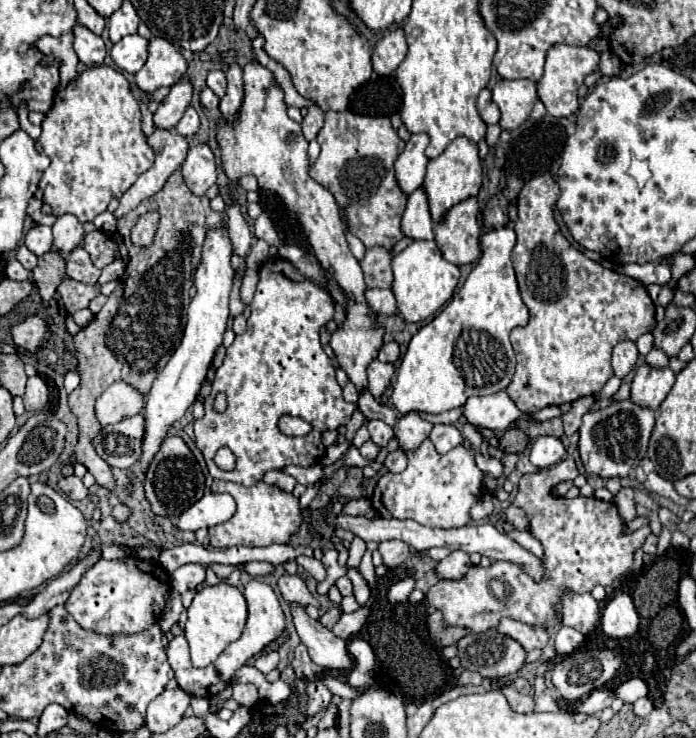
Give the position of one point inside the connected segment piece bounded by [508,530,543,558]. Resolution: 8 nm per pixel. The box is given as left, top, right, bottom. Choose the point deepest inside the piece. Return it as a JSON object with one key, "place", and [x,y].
{"place":[524,539]}

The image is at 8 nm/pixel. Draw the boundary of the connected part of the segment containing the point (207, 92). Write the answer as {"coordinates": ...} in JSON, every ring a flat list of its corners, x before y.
{"coordinates":[[203,88,201,90,201,104,207,108,207,110,215,110,219,106,219,96,211,90,211,88]]}

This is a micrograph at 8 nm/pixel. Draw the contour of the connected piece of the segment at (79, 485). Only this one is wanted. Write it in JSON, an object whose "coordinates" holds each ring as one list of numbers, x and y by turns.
{"coordinates":[[65,476,63,480,59,480,59,488,71,500,83,500,87,496,87,488,83,486,83,482,77,476]]}

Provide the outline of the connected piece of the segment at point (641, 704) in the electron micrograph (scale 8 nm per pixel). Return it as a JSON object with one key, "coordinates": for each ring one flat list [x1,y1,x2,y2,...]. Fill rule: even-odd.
{"coordinates":[[639,698,637,702,633,702,633,712,635,712,637,716,641,716,641,718,649,716,651,710,653,710,653,702,651,702,649,698]]}

